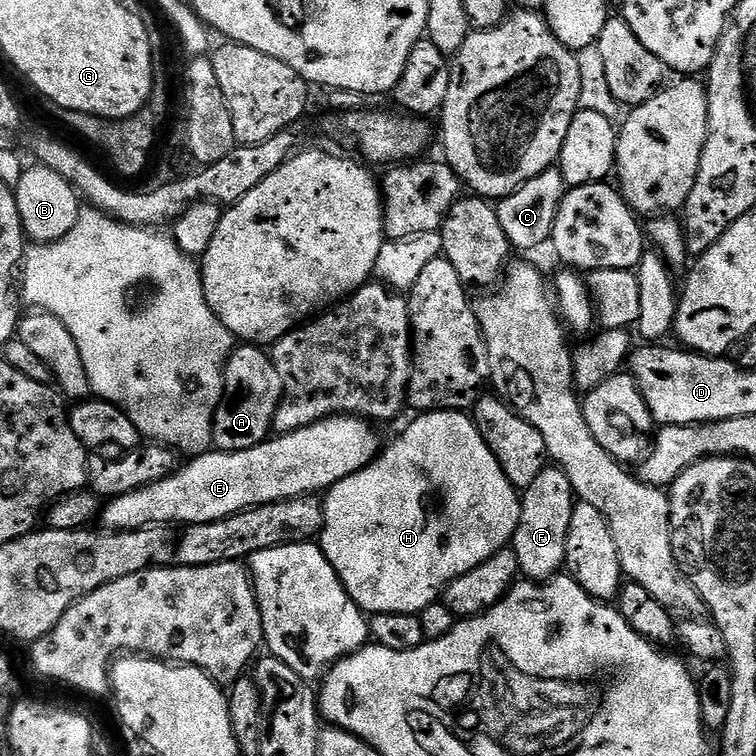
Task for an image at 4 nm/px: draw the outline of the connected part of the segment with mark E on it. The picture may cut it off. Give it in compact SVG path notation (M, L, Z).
M327 416L306 428L277 435L277 440L269 438L250 450L209 450L191 457L185 468L177 467L158 482L111 497L102 508L103 527L110 532L133 532L153 526L213 524L263 504L327 493L342 478L350 478L376 459L382 443L372 428L359 416Z

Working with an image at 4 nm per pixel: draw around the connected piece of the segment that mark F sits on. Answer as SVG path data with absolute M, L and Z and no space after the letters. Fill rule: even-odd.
M545 466L538 478L523 489L520 502L520 521L512 535L510 547L520 563L521 573L533 582L551 580L565 567L566 538L570 530L570 514L574 493L570 478L561 468Z

